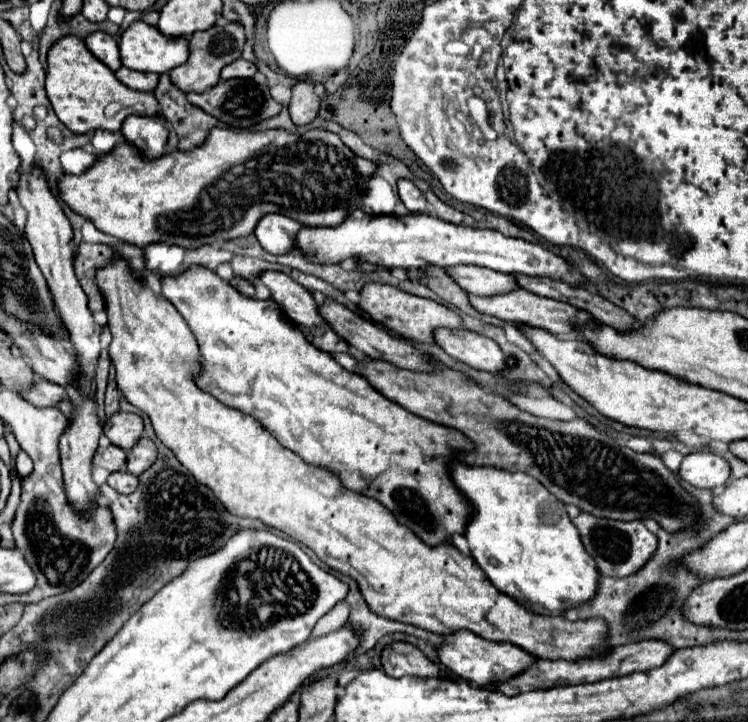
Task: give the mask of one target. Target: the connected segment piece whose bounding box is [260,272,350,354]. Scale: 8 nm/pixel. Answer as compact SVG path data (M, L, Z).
M264 272L260 278L270 288L272 298L280 304L280 308L286 312L286 316L304 332L304 336L312 344L316 344L320 350L326 350L326 352L332 352L332 354L334 352L350 352L348 350L350 348L348 342L346 340L340 340L340 336L336 336L336 332L332 332L332 328L328 328L328 322L318 312L316 300L312 298L312 294L304 286L300 286L298 282L294 282L290 276L286 276L282 272Z

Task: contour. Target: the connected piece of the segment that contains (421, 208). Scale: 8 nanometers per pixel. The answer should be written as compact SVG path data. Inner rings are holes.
M398 180L398 196L408 212L426 212L424 194L410 180Z

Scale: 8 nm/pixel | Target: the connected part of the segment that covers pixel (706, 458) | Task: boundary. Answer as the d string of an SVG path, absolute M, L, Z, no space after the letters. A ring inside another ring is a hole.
M700 450L684 456L678 474L696 488L716 490L728 482L730 466L722 456L716 456L710 450Z

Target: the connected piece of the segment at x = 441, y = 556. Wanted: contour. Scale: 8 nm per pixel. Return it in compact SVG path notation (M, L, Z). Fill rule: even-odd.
M116 260L96 274L96 282L106 298L108 328L112 332L110 358L116 368L116 384L124 398L142 410L162 444L166 444L176 458L190 470L190 474L208 486L226 506L230 514L262 518L264 524L284 532L296 542L306 544L316 552L316 556L330 568L352 576L368 606L390 620L404 624L414 624L430 632L450 636L458 630L470 630L486 640L512 642L522 650L548 660L578 660L584 656L596 656L606 644L606 624L604 620L566 620L564 616L538 616L530 614L522 604L504 596L492 586L488 576L480 572L480 566L472 558L462 556L452 544L440 544L440 548L428 548L418 540L414 532L398 524L394 514L388 512L380 502L352 492L342 486L336 472L322 466L306 464L294 452L282 448L254 418L224 406L208 392L200 390L192 376L198 374L202 366L202 356L194 334L180 312L168 302L158 298L146 284L136 280L124 264Z

